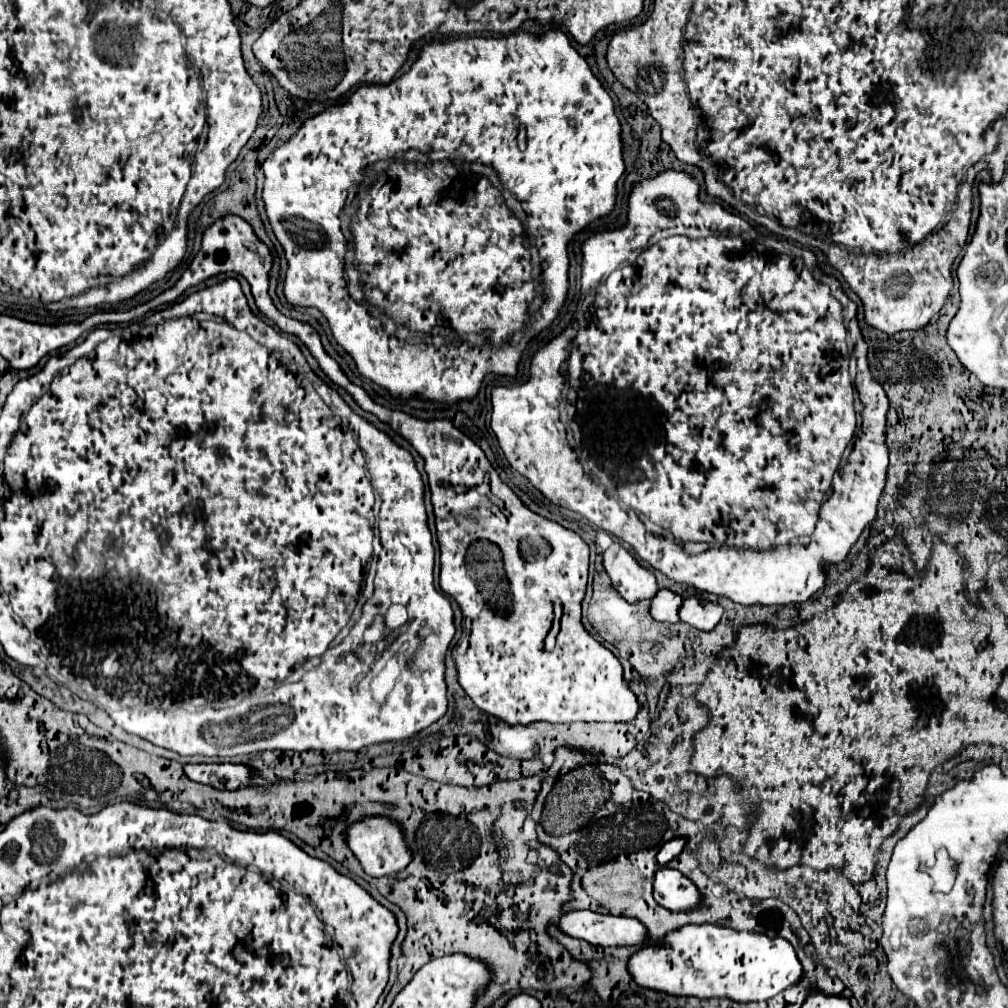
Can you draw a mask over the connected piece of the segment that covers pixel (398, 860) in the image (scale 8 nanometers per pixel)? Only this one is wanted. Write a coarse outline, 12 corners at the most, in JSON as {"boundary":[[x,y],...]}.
{"boundary":[[369,817],[347,829],[347,845],[371,877],[411,861],[403,831]]}

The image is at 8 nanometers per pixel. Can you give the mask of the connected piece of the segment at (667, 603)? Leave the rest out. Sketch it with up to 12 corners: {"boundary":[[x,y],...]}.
{"boundary":[[661,589],[651,599],[655,621],[677,623],[681,597]]}

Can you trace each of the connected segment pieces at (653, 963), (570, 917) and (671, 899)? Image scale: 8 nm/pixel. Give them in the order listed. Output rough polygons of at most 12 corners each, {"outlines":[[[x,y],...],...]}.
{"outlines":[[[669,931],[629,959],[637,985],[767,1001],[803,973],[777,937]],[[595,911],[563,913],[557,927],[601,947],[641,945],[637,919]],[[661,867],[655,901],[669,911],[695,909],[701,895],[679,871]]]}

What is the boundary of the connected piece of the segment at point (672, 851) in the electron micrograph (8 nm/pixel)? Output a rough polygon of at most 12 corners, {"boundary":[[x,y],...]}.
{"boundary":[[671,839],[657,855],[659,865],[667,865],[685,847],[685,839]]}

